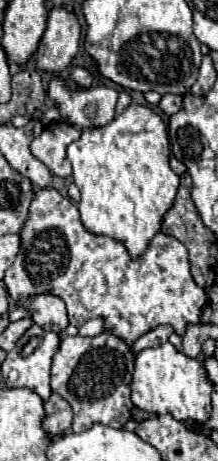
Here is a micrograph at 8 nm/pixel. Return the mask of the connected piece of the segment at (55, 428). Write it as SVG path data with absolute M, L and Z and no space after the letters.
M52 392L52 396L44 402L44 408L46 408L44 428L56 438L66 434L70 430L70 422L72 422L72 408L68 406L68 402Z

